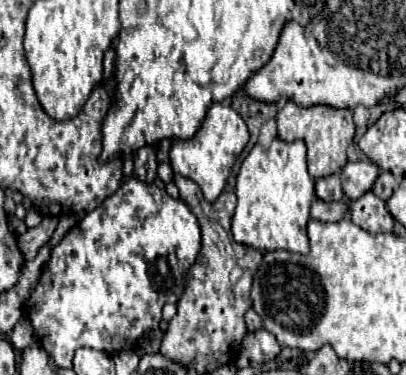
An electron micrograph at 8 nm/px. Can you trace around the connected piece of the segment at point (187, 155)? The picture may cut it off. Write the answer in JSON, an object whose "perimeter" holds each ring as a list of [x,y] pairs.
{"perimeter":[[[213,103],[207,111],[207,117],[201,123],[201,129],[191,139],[173,139],[173,145],[169,151],[171,167],[175,173],[187,179],[193,179],[201,187],[205,199],[213,203],[221,195],[227,183],[231,165],[241,155],[247,141],[249,141],[249,131],[241,115],[227,103]]]}

